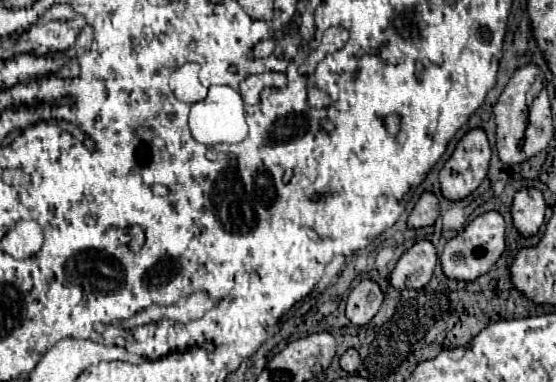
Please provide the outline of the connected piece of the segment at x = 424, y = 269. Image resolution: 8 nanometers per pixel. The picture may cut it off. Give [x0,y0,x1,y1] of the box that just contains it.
[390,241,436,289]

